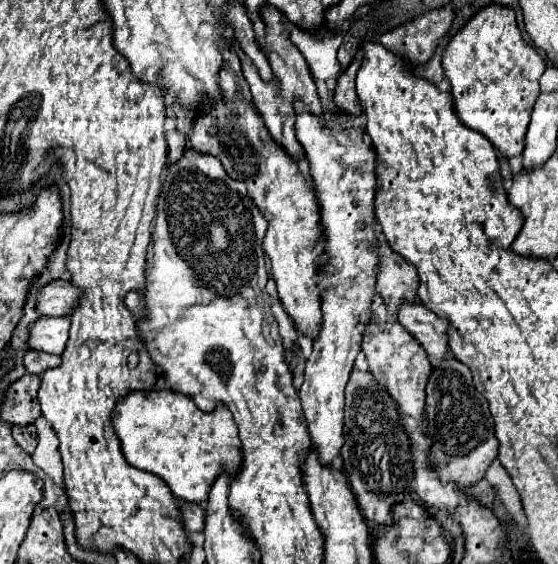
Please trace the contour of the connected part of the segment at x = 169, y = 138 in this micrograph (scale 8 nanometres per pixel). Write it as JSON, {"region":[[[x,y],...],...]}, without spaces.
{"region":[[[172,130],[172,132],[166,132],[166,142],[168,142],[168,164],[178,162],[184,150],[188,148],[188,138],[182,132]]]}

